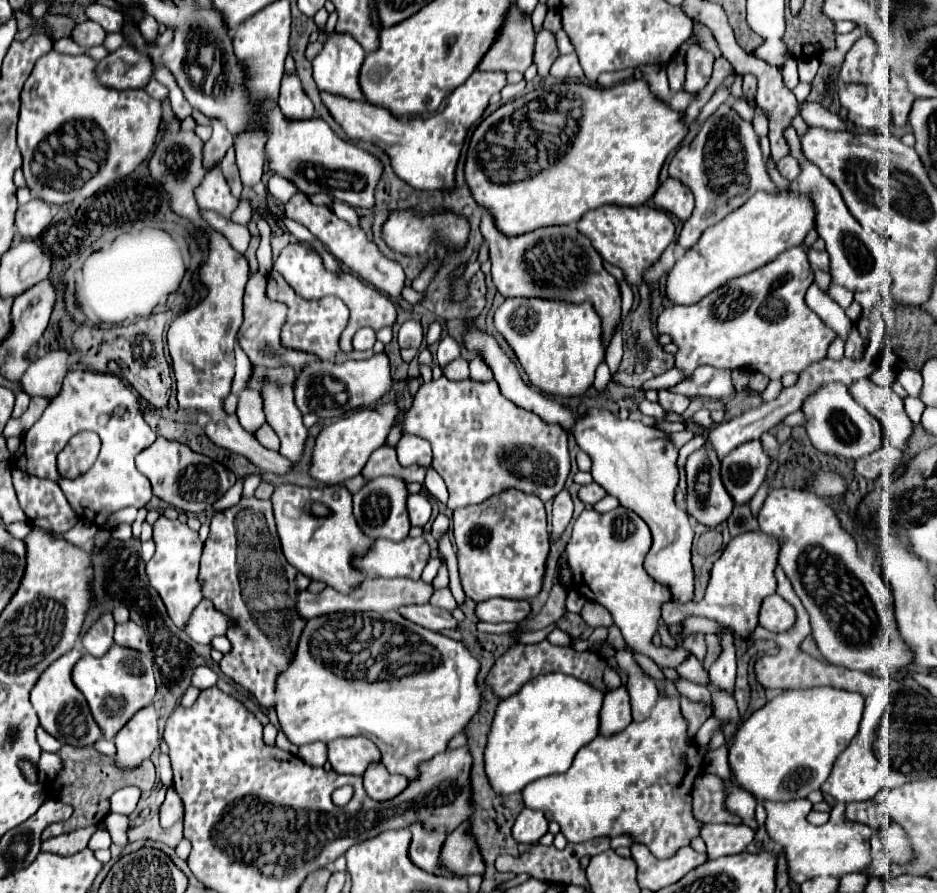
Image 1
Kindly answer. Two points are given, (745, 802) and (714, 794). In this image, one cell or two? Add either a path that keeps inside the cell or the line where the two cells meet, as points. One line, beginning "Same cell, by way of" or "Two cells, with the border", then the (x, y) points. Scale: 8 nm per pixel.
Two cells, with the border (724, 781), (725, 788), (727, 789), (725, 808), (735, 813), (739, 818), (742, 818), (743, 824)

